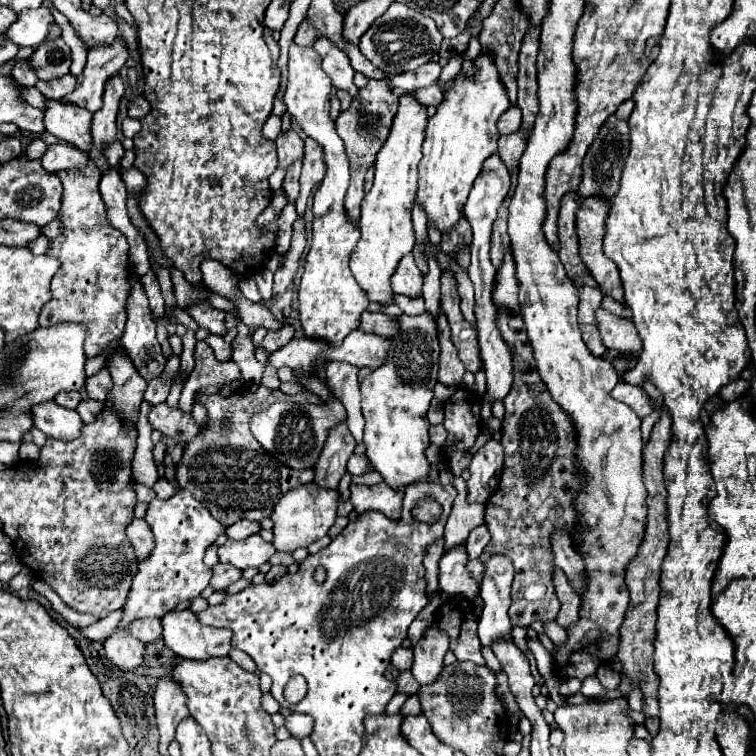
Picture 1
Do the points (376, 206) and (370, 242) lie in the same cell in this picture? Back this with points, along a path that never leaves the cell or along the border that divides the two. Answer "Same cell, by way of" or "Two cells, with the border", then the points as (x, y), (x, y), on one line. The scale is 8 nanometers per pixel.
Same cell, by way of (382, 226)

